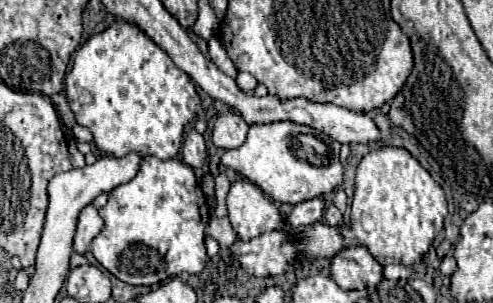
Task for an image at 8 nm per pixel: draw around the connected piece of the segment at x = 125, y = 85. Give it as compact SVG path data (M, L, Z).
M113 23L107 31L93 35L75 53L73 67L65 79L65 93L77 123L91 129L97 149L115 157L135 151L159 159L173 159L181 149L185 127L195 119L199 107L199 95L193 79L131 23Z

